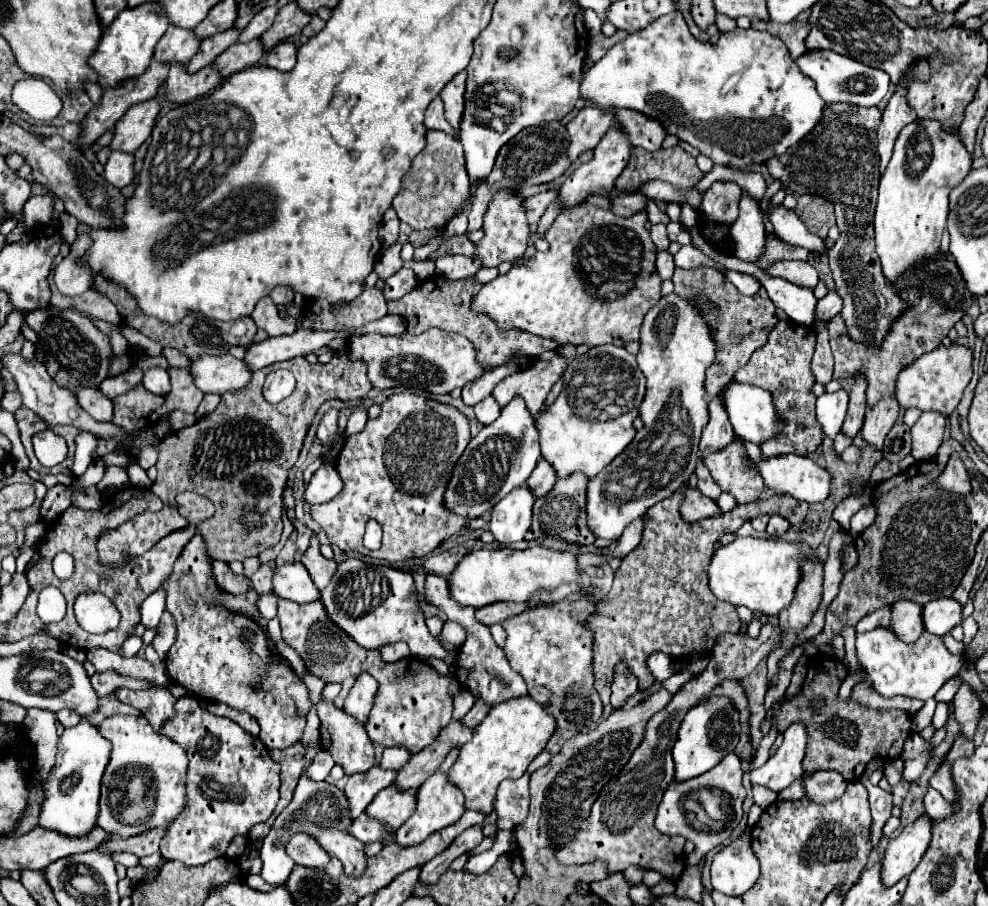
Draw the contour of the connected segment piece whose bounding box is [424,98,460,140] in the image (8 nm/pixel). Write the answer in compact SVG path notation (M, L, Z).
M434 98L434 100L430 102L430 106L428 106L428 110L426 110L426 120L424 120L424 124L426 124L426 128L430 128L430 130L442 130L442 132L454 136L456 140L460 138L458 132L448 124L448 120L446 120L446 116L444 116L444 102L442 102L440 98Z

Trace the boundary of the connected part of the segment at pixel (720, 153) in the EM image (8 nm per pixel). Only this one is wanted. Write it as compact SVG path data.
M682 12L660 16L644 30L638 30L612 46L604 58L582 74L580 96L588 104L632 108L658 118L670 134L680 136L680 140L710 156L714 164L732 168L762 164L774 154L784 154L792 144L814 130L826 106L818 96L814 82L800 72L780 38L752 28L736 28L724 32L718 44L698 42L690 34Z

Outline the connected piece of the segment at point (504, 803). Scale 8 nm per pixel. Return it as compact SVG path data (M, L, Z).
M530 774L516 780L504 780L496 792L498 812L498 830L512 830L516 828L526 816L530 808Z

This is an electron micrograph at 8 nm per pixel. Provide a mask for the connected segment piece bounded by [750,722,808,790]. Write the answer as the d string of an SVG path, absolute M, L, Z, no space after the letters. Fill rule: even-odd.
M800 722L788 726L788 730L784 732L784 744L778 748L774 756L770 756L770 760L762 768L752 770L750 780L770 790L788 788L794 780L802 778L804 774L802 760L806 754L806 746L808 746L806 726Z

